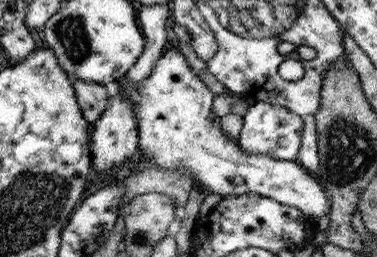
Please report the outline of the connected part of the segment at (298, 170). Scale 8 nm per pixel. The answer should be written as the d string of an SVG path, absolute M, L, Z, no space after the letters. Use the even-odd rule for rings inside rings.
M172 43L168 51L164 51L164 55L158 59L152 75L142 85L138 85L138 95L132 97L136 104L136 114L139 115L141 159L149 157L152 166L162 166L164 170L170 170L170 168L180 170L186 176L192 176L193 185L198 181L208 186L210 193L219 194L221 197L253 193L275 199L281 204L294 206L311 219L322 217L322 215L329 216L332 200L314 174L304 169L295 160L276 160L265 154L244 152L238 141L232 141L222 131L220 121L216 121L210 115L213 97L214 93L194 74L177 44Z

